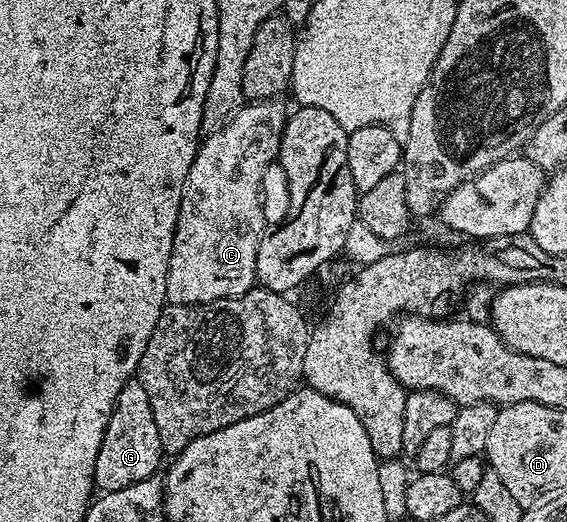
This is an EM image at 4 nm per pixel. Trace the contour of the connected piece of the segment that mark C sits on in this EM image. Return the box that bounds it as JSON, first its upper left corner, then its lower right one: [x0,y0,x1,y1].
[165,98,287,306]

